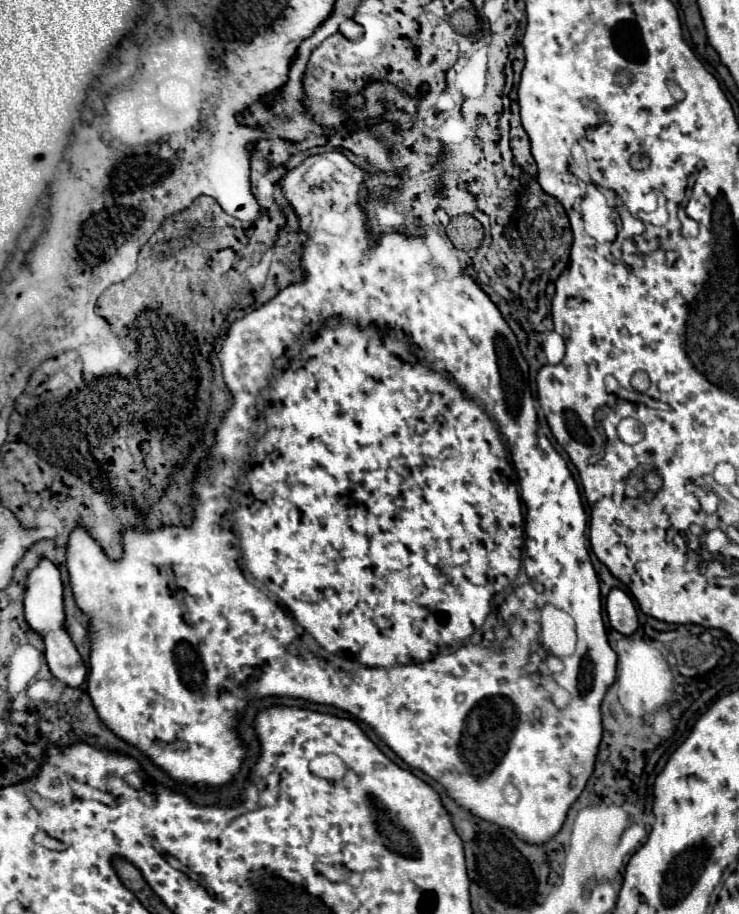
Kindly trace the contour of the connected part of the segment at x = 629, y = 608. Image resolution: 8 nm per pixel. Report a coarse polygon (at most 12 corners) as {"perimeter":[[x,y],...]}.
{"perimeter":[[612,589],[606,613],[612,629],[632,635],[638,611],[628,591]]}

